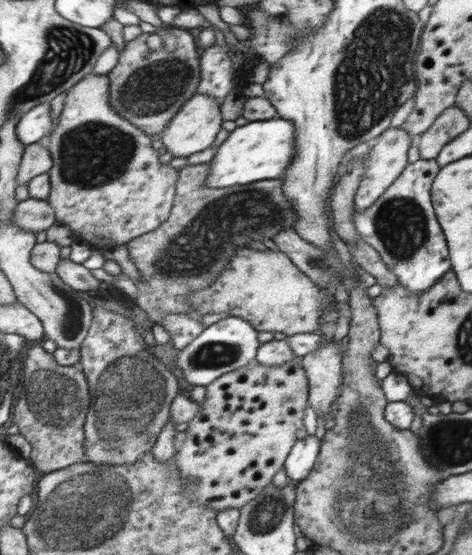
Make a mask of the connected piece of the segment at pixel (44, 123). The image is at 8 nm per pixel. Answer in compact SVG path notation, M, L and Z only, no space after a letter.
M50 104L38 105L22 116L18 122L18 139L24 145L38 143L44 135L52 131L52 115L50 115Z

